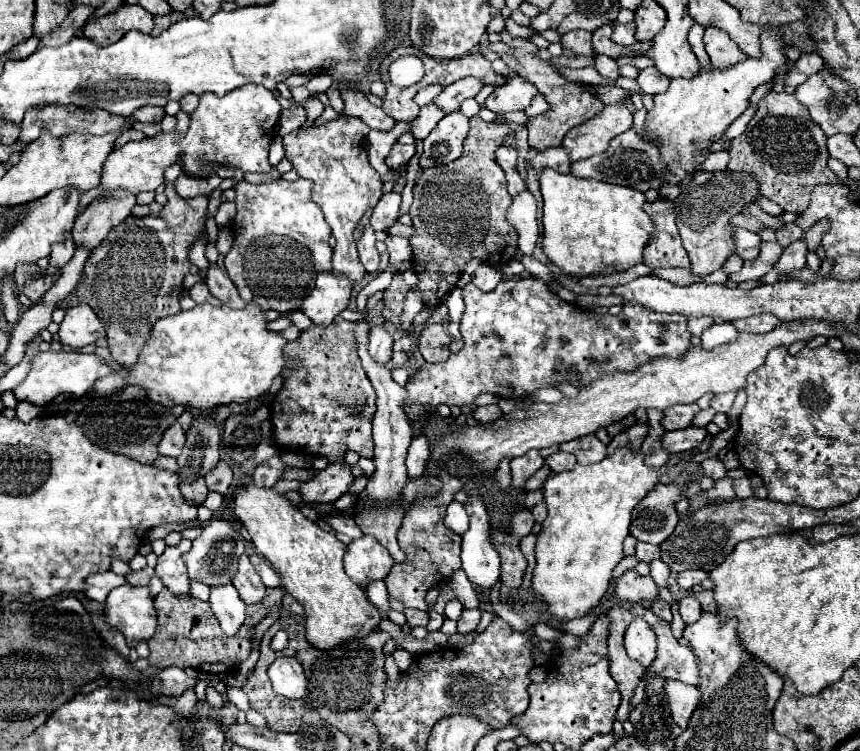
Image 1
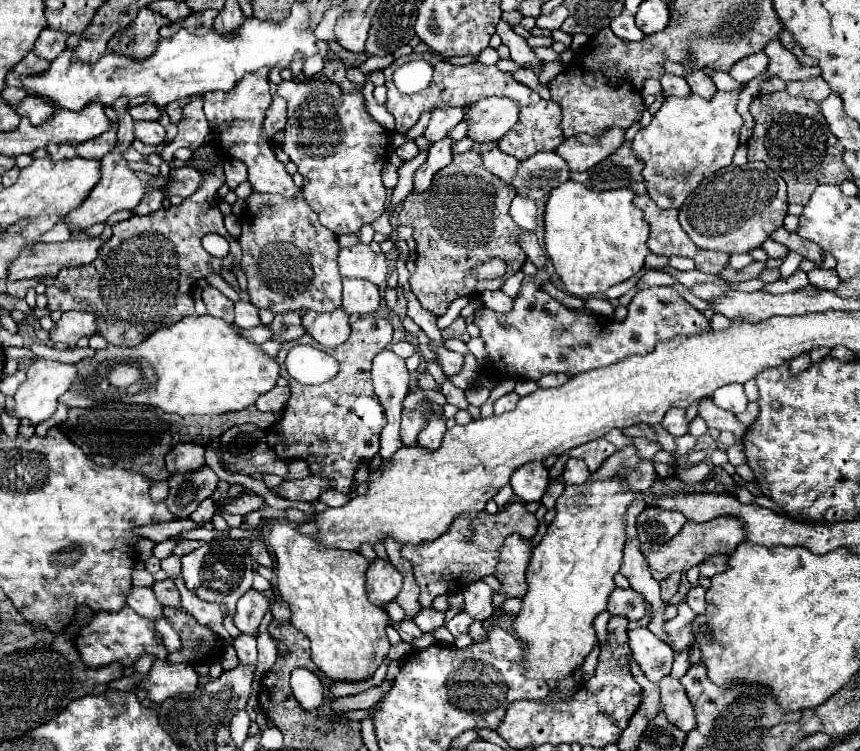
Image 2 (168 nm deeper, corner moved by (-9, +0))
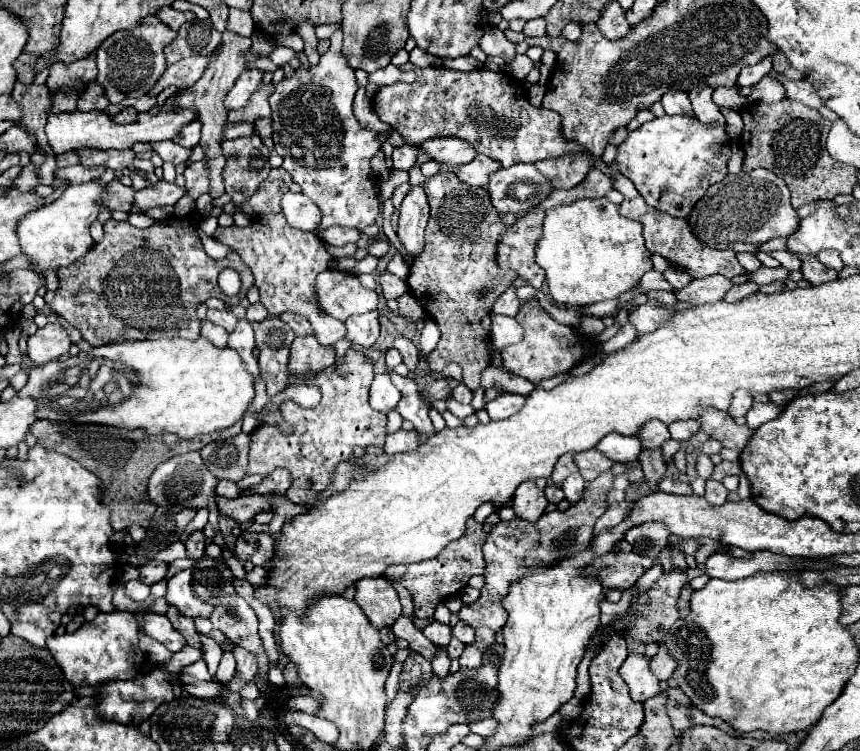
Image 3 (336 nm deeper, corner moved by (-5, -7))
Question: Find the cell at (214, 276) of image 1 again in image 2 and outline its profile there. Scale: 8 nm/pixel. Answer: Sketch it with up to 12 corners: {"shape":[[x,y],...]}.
{"shape":[[248,300],[236,304],[236,324],[240,328],[260,326],[258,308]]}

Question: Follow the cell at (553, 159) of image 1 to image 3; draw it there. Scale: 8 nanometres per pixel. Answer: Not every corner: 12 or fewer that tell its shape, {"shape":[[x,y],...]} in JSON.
{"shape":[[532,163],[500,169],[488,183],[502,213],[528,213],[550,193]]}

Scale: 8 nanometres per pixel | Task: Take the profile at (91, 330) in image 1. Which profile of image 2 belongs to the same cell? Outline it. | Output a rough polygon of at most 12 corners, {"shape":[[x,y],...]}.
{"shape":[[64,312],[50,332],[52,342],[74,346],[98,334],[90,312]]}

